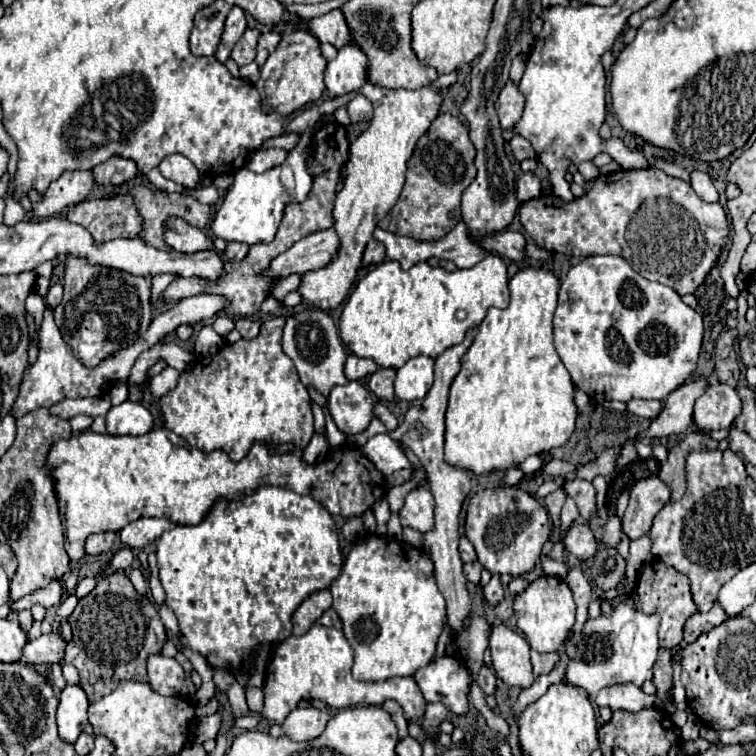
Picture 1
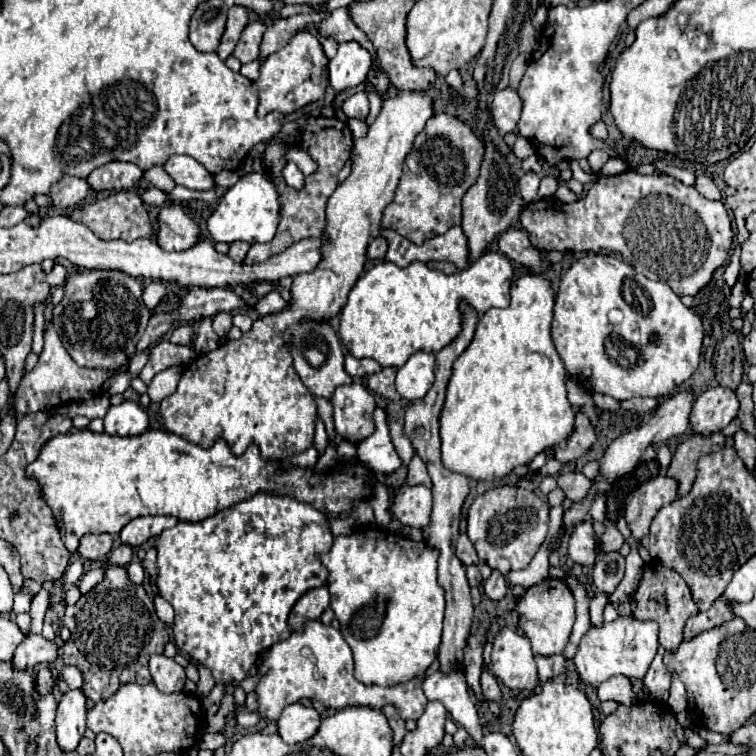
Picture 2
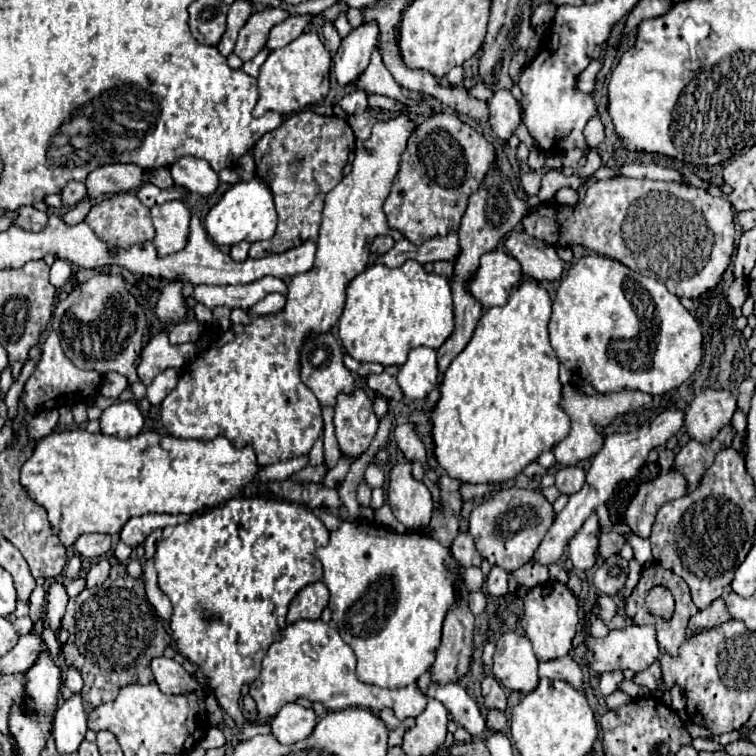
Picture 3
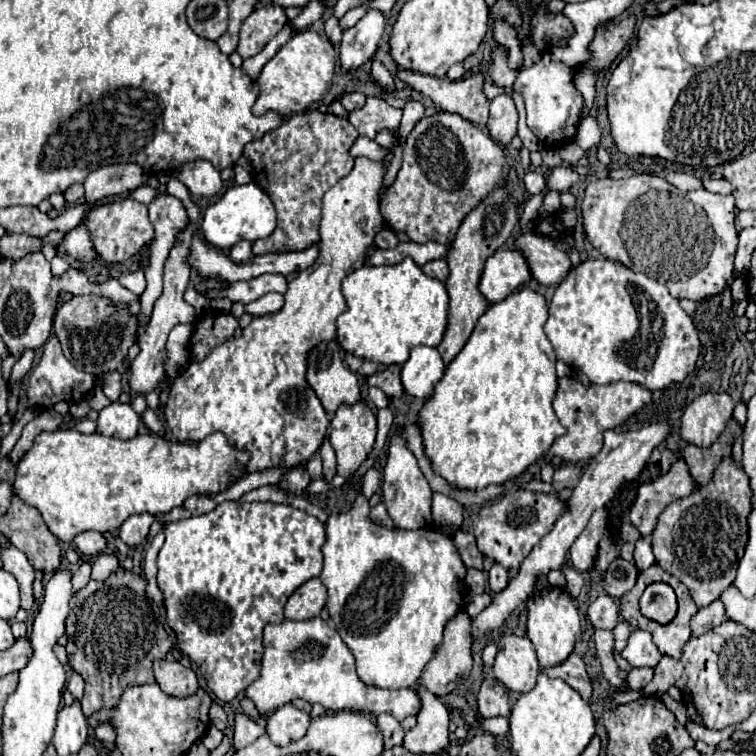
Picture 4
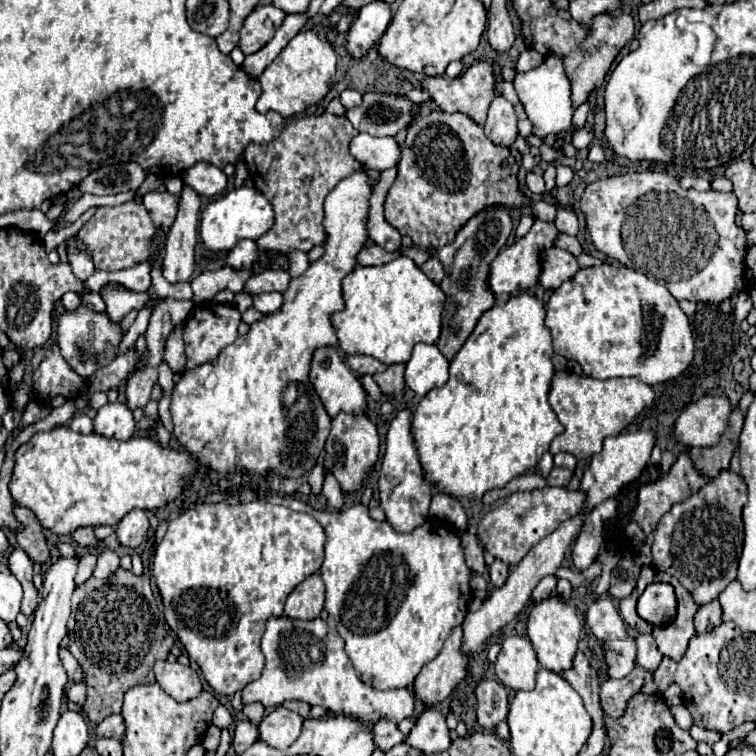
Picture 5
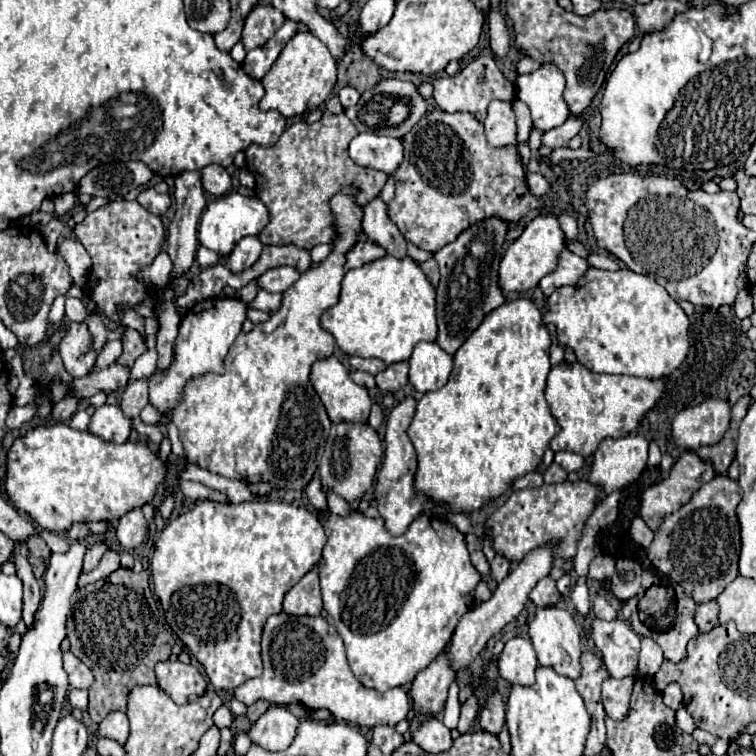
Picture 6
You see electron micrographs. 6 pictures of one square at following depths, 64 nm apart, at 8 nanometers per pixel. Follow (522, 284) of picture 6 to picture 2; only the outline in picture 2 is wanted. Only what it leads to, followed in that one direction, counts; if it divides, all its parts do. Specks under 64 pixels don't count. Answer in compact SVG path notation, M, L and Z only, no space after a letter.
M496 250L484 252L474 264L450 276L438 270L426 268L424 262L412 262L406 268L398 268L396 264L390 264L390 262L378 262L368 272L364 272L352 286L348 294L348 302L342 308L338 334L342 338L342 344L354 358L358 360L372 358L380 366L400 368L414 352L418 350L438 352L460 334L460 328L462 328L462 314L458 310L460 300L466 300L468 304L472 304L478 310L478 314L484 314L490 308L506 308L510 304L512 278L514 278L512 262L504 254L498 254Z

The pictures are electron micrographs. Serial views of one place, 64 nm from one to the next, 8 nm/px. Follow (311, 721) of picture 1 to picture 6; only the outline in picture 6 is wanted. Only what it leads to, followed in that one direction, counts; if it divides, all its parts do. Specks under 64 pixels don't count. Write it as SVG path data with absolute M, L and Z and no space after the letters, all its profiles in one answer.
M270 706L250 726L248 736L256 746L270 752L278 752L292 744L298 724L298 718L286 706Z

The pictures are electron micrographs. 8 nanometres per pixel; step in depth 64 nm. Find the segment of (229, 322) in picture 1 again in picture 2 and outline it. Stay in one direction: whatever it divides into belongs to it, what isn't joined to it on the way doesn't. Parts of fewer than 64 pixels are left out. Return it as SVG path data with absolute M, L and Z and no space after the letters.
M218 312L216 316L212 316L212 322L214 322L214 332L216 332L220 338L224 338L226 332L232 328L232 318L230 318L230 314L226 314L226 312Z

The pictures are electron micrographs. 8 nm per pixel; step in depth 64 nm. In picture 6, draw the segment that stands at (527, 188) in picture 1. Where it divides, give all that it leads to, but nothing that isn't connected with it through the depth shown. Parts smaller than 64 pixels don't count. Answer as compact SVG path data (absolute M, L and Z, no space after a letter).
M528 174L526 180L528 180L528 188L534 196L544 196L550 190L550 182L542 174Z

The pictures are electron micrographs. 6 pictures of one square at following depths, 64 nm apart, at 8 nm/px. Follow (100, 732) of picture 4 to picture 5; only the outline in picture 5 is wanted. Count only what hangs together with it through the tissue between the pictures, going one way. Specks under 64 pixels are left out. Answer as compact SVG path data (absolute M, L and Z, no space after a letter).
M112 714L108 718L104 718L97 725L96 735L104 738L114 738L121 741L125 735L124 718L122 714Z

